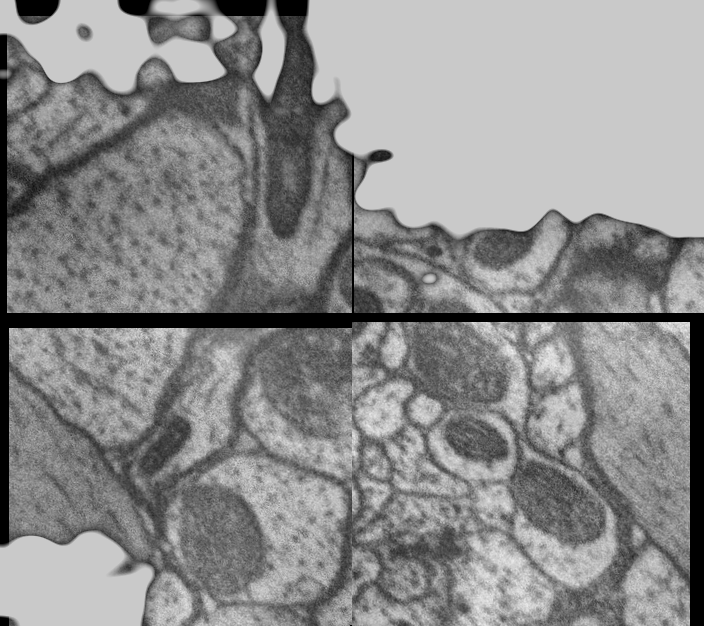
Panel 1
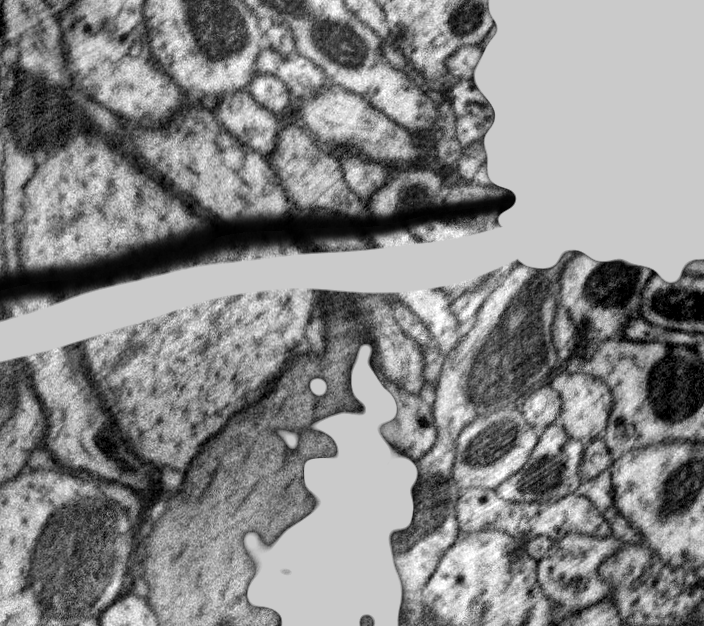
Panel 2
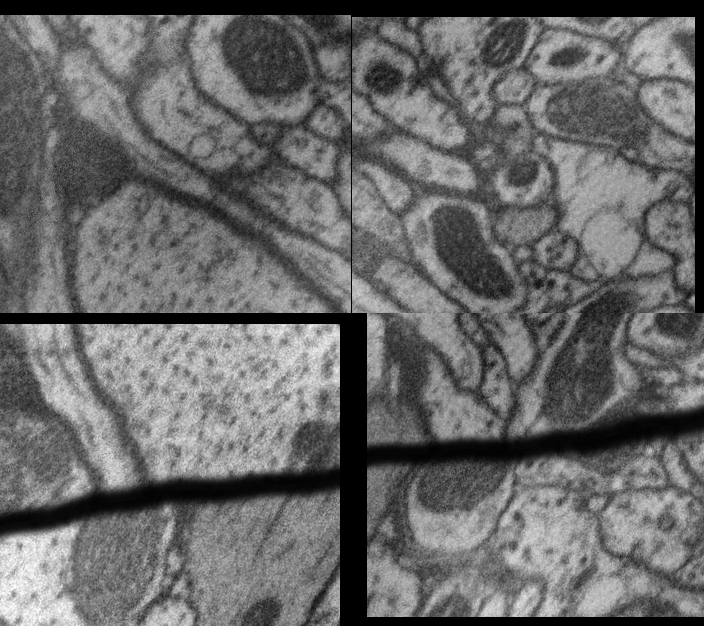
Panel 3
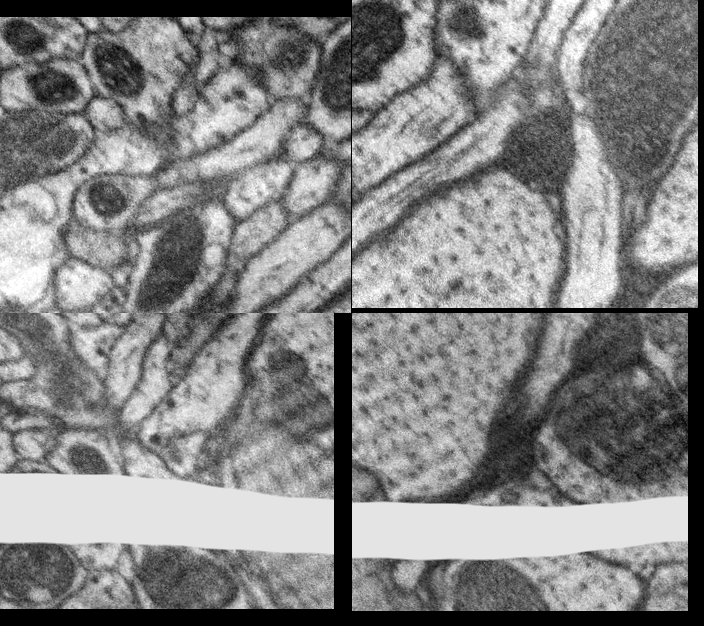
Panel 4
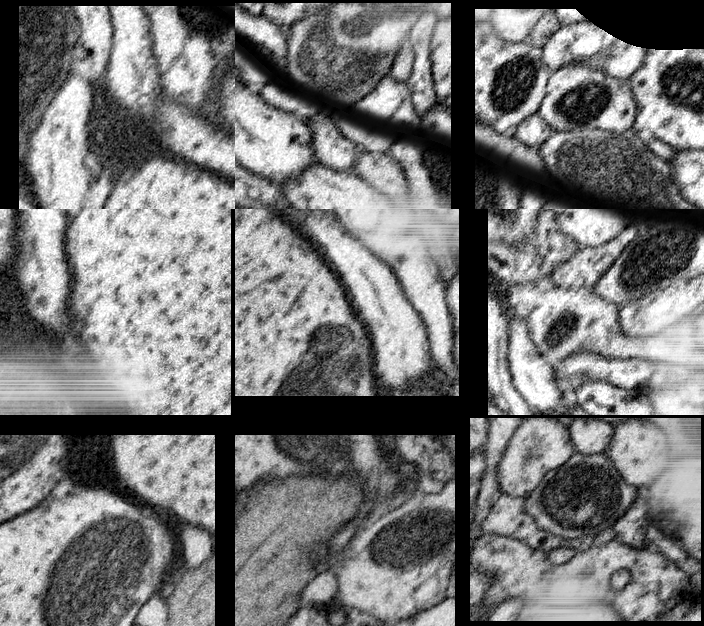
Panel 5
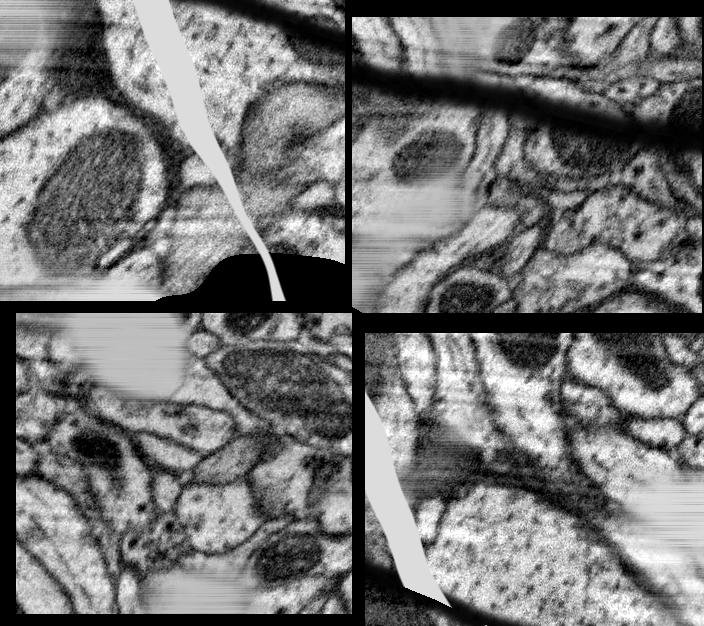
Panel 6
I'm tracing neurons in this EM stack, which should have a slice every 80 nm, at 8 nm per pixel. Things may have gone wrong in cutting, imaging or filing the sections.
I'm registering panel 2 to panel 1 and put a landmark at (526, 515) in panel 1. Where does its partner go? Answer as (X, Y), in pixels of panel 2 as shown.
(444, 524)

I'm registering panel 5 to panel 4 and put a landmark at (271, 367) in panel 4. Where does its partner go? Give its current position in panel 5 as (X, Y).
(341, 346)

